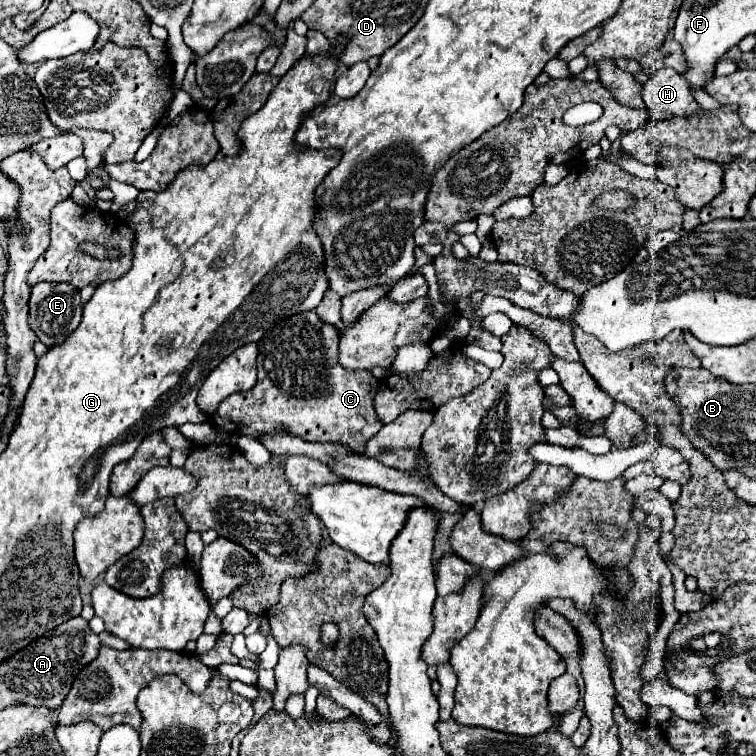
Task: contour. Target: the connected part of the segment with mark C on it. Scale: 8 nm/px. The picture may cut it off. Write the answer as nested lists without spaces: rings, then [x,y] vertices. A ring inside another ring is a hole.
[[[306,311],[292,315],[264,333],[258,341],[258,381],[246,393],[234,393],[226,397],[218,411],[212,415],[214,425],[226,429],[230,435],[250,435],[258,437],[260,433],[270,433],[276,427],[284,427],[290,433],[306,439],[306,441],[330,441],[330,443],[346,443],[356,453],[366,449],[370,437],[380,431],[380,419],[374,411],[374,397],[378,389],[378,379],[372,371],[346,371],[338,363],[338,341],[340,333],[334,325],[320,321],[316,311]]]

